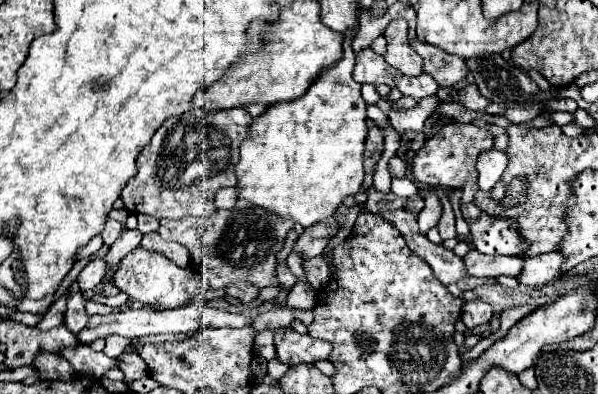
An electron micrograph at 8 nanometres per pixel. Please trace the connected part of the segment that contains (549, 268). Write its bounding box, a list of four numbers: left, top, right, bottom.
[517,250,565,286]

